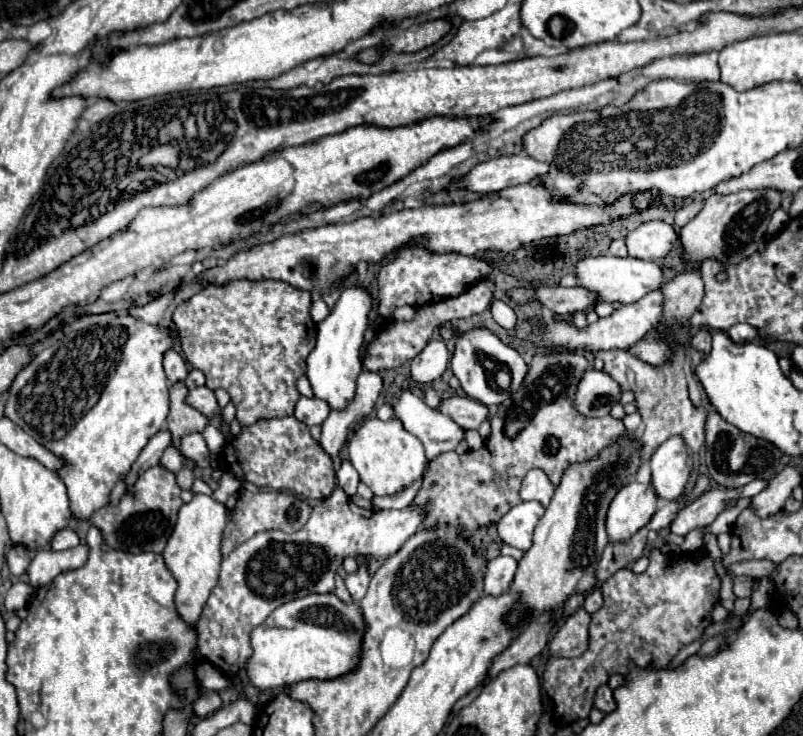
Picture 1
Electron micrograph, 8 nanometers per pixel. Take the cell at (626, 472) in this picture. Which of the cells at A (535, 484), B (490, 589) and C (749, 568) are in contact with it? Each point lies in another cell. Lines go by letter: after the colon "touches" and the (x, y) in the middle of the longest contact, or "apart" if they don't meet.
A: touches (551, 497)
B: touches (514, 576)
C: apart

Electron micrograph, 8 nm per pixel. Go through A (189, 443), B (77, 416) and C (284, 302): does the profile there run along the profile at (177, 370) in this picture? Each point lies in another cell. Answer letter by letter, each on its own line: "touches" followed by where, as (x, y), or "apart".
A: apart
B: touches (164, 368)
C: touches (186, 362)

